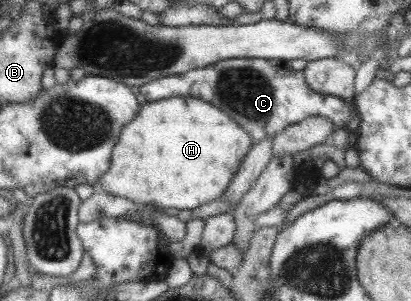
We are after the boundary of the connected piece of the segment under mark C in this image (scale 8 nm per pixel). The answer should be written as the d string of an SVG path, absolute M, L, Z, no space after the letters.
M263 58L218 60L203 68L194 68L179 75L162 76L136 88L147 101L172 96L193 96L223 110L249 136L252 144L272 138L291 124L307 117L323 117L342 127L355 116L338 96L313 92L304 81L302 71L295 71L283 61Z

